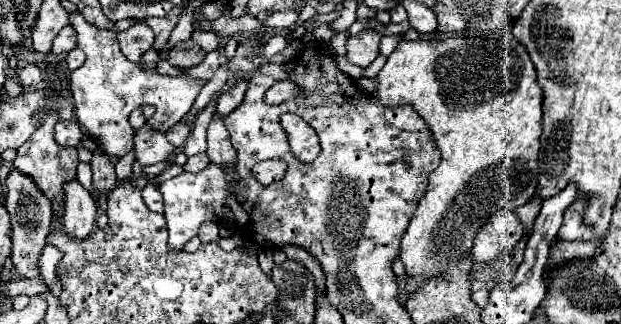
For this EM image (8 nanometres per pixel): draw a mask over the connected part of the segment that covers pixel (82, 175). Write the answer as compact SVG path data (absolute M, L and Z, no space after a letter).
M79 163L77 179L89 193L93 193L93 187L91 187L91 163Z

